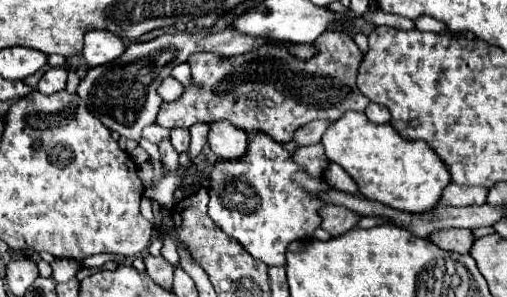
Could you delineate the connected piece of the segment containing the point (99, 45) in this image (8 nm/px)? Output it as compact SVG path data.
M93 29L93 31L85 33L85 47L81 53L89 67L105 65L105 63L117 59L123 51L125 51L123 41L109 31Z

